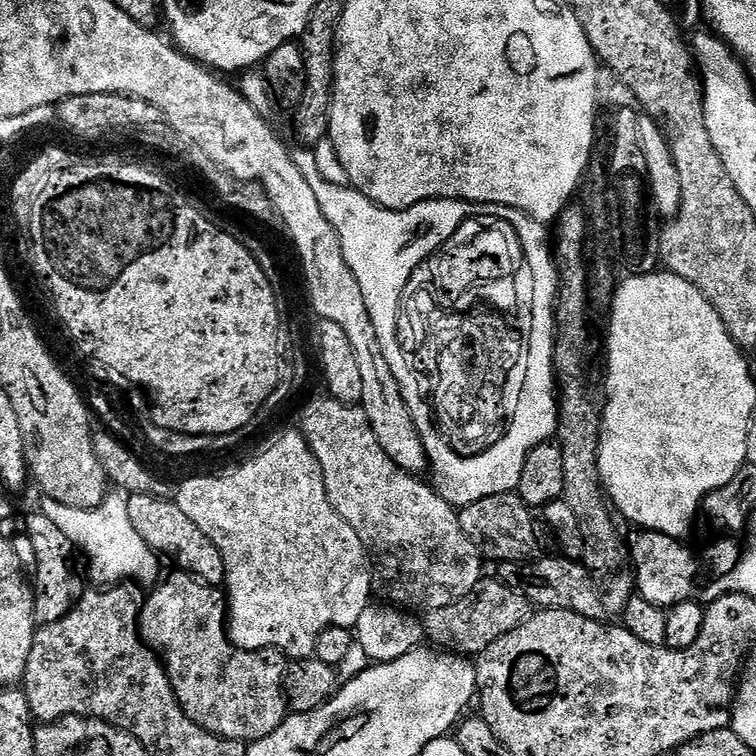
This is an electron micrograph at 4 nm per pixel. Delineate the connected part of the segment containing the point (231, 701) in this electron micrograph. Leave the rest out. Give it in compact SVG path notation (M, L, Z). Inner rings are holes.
M172 570L145 595L138 621L140 637L160 658L176 691L184 713L195 724L202 726L224 740L251 742L274 734L278 726L290 715L288 695L284 692L284 678L288 675L289 661L277 648L264 648L260 652L247 652L237 648L228 636L228 601L225 593L215 584L205 584L197 576L183 570Z

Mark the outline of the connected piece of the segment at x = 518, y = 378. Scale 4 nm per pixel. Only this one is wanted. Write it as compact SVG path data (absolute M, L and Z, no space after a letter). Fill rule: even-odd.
M293 151L291 153L292 161L302 172L302 178L306 178L306 182L310 182L310 190L314 190L314 198L318 198L318 206L322 206L322 214L326 214L330 226L334 226L334 230L342 242L342 254L346 258L354 278L358 278L358 286L362 286L362 298L366 298L366 310L370 310L370 322L374 322L374 330L378 330L378 342L382 346L382 354L386 354L386 362L390 362L390 370L394 370L394 378L398 378L406 406L410 410L412 421L416 423L416 429L424 443L431 471L436 471L438 475L445 476L448 480L454 479L456 473L468 476L468 480L462 481L461 484L452 484L449 488L441 487L439 489L440 497L453 506L463 506L470 502L478 502L490 494L516 492L518 478L522 478L522 465L526 463L526 454L530 454L530 450L534 450L534 446L549 443L558 432L558 381L552 363L552 355L556 349L556 298L560 290L560 278L556 271L554 252L550 247L549 229L545 225L539 224L534 218L530 218L525 212L497 204L472 204L469 200L423 200L402 210L381 208L379 204L375 204L373 200L362 195L357 188L334 186L334 182L326 182L326 178L322 178L322 174L318 174L315 151L300 151L304 152ZM490 212L500 214L502 220L508 222L508 227L516 228L514 234L518 234L517 240L522 240L524 250L528 254L528 264L530 264L534 288L536 288L534 290L534 320L532 320L534 324L532 324L532 340L530 340L530 358L528 358L528 364L526 364L526 360L518 360L516 362L518 368L514 368L514 374L512 374L514 382L520 382L520 398L518 398L516 418L510 420L508 428L504 430L504 432L508 432L508 436L496 448L486 452L482 458L472 458L470 462L460 462L458 458L454 458L454 454L446 448L446 444L440 440L438 434L434 434L434 430L430 426L428 410L434 410L436 402L422 402L418 382L408 372L406 362L398 350L396 336L394 336L394 318L396 318L398 298L412 296L412 278L414 278L412 268L424 260L422 256L426 252L430 252L434 246L436 248L440 246L440 250L446 248L452 242L452 235L459 229L460 224L474 222L474 214L490 214Z

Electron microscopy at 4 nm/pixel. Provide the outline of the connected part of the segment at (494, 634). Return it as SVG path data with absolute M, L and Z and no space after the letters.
M484 578L474 586L474 590L470 590L470 594L466 594L458 602L427 613L422 623L429 645L446 652L476 658L494 642L498 642L498 638L522 626L522 622L526 622L533 611L534 605L519 588L512 588L499 578Z

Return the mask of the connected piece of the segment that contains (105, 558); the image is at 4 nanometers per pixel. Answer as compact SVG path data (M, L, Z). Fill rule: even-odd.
M109 493L103 503L92 509L66 507L64 503L54 502L47 498L43 499L42 502L41 515L49 518L50 522L58 527L62 534L66 535L67 540L72 543L73 547L79 553L82 551L88 558L88 572L95 585L111 586L127 580L135 580L143 587L150 588L159 581L159 562L161 563L159 555L146 545L146 542L142 541L142 536L138 534L138 530L134 529L133 523L130 522L127 497L123 493Z

